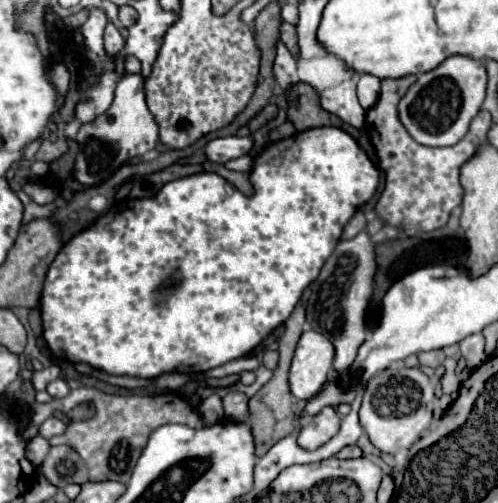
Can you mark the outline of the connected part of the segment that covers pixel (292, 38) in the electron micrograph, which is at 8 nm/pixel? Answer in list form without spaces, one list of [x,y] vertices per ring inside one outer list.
[[[282,21],[282,25],[280,25],[280,39],[286,43],[286,47],[290,49],[290,53],[292,53],[294,57],[298,57],[296,27],[294,27],[294,25],[290,25],[290,23],[286,23],[286,21]]]

